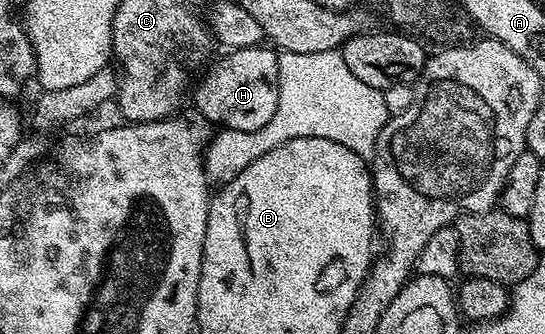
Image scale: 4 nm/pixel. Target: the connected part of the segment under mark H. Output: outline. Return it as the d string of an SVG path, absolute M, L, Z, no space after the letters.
M269 45L239 47L225 53L192 88L196 114L230 131L254 131L262 127L275 113L277 104L277 57L278 52Z

